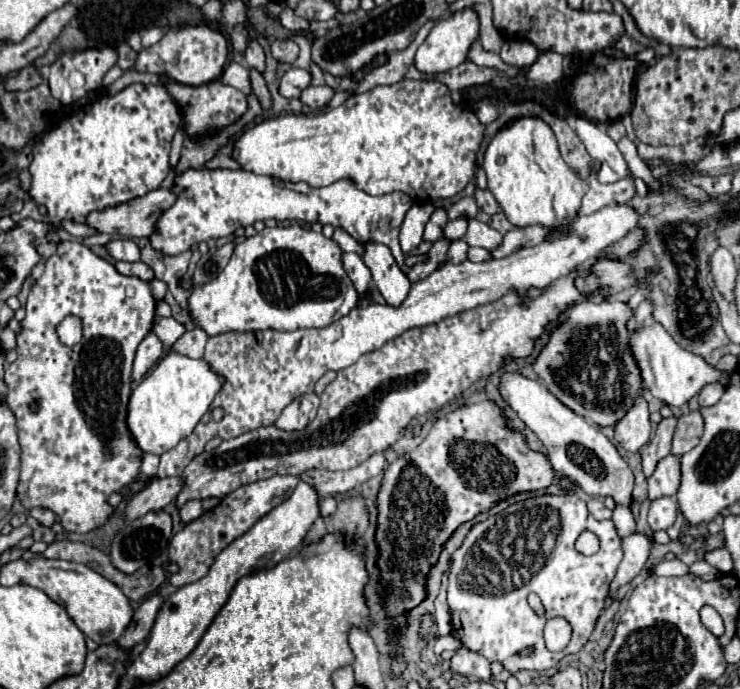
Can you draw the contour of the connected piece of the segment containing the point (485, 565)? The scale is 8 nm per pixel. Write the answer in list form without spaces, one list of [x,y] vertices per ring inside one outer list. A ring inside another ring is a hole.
[[[542,494],[522,502],[516,502],[502,510],[500,514],[488,516],[484,522],[476,522],[468,536],[464,538],[462,546],[452,554],[450,566],[450,580],[448,580],[448,606],[452,612],[452,634],[472,652],[482,654],[490,662],[502,662],[508,672],[518,670],[548,670],[556,666],[566,654],[578,652],[590,638],[594,624],[604,608],[610,582],[616,576],[616,568],[622,560],[622,546],[620,536],[612,524],[612,520],[596,520],[586,504],[576,494]],[[582,532],[594,532],[600,540],[600,550],[592,556],[580,554],[574,544]],[[508,538],[528,538],[528,554],[524,550],[516,550],[516,544],[506,542]],[[534,592],[542,598],[546,608],[546,616],[538,618],[534,610],[528,606],[526,598]],[[550,618],[564,618],[572,626],[572,640],[562,652],[550,652],[544,646],[544,624]],[[534,646],[532,656],[520,656],[518,652]]]

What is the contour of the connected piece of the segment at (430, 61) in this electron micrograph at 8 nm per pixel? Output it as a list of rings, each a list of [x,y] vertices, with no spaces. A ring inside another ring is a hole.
[[[464,10],[464,12],[456,12],[452,14],[448,20],[436,22],[436,26],[430,30],[428,38],[420,44],[420,48],[416,50],[416,58],[414,58],[414,66],[424,72],[424,74],[440,74],[440,72],[448,72],[456,66],[460,66],[466,60],[466,52],[470,48],[470,44],[478,38],[478,16],[472,10]]]

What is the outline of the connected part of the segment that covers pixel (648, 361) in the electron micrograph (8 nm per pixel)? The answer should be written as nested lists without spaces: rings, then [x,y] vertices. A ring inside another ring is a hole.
[[[644,326],[638,332],[632,334],[630,346],[634,352],[634,358],[642,370],[642,380],[644,386],[650,390],[650,394],[658,400],[662,400],[668,406],[684,406],[692,396],[696,396],[706,384],[718,382],[724,372],[718,370],[716,366],[704,362],[704,358],[684,350],[674,342],[674,338],[660,326]]]

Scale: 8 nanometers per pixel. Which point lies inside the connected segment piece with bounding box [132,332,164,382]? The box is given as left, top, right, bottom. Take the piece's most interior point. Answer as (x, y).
(150, 349)

